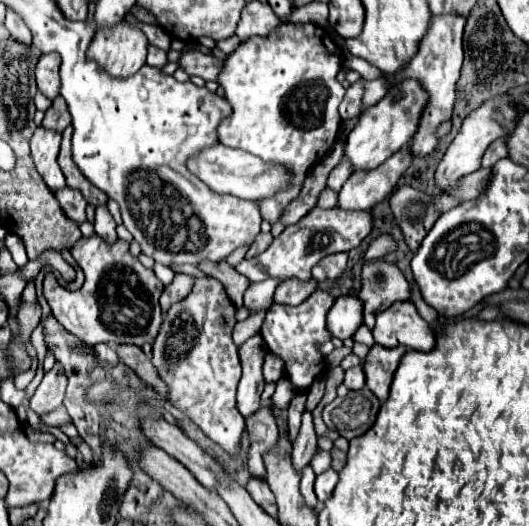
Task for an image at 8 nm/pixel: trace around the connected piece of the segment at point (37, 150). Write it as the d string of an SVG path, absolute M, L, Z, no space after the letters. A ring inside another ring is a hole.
M38 128L30 140L30 148L32 148L32 160L36 164L36 170L44 178L46 186L52 192L64 188L66 186L64 174L56 162L60 152L60 134Z

